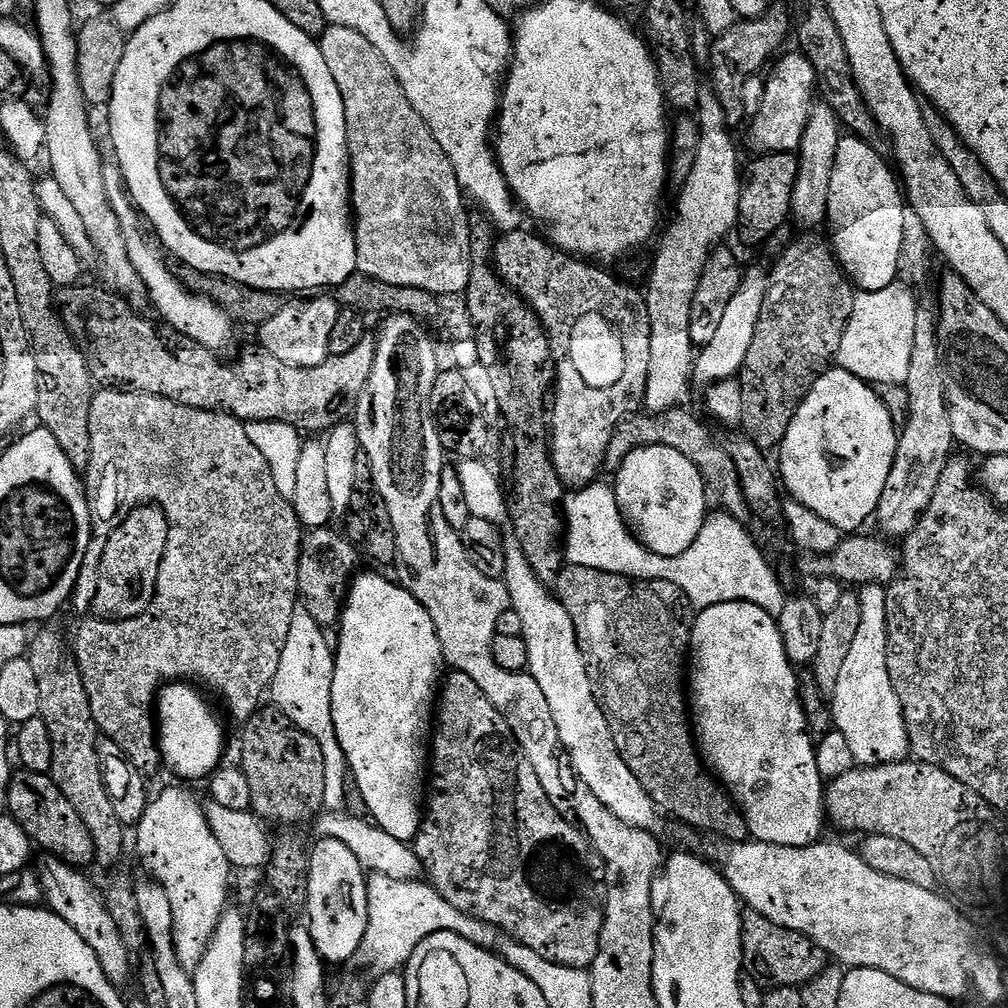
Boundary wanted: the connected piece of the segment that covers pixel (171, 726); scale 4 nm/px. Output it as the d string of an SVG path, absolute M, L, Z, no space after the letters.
M173 682L161 688L154 705L158 713L158 747L163 767L184 780L203 781L211 777L223 761L220 759L224 756L224 728L203 694L191 683Z

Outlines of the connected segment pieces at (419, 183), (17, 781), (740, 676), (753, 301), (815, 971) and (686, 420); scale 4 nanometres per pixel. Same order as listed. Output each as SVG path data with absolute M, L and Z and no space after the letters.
M331 25L318 37L322 50L322 58L326 58L326 66L330 74L334 74L334 82L338 82L338 94L342 94L342 102L346 110L346 130L348 131L348 158L352 169L352 215L356 229L356 271L362 275L376 278L393 286L417 287L433 292L439 298L452 296L455 292L467 293L470 274L472 273L472 229L468 220L468 208L464 205L466 193L460 187L454 166L450 158L446 158L446 150L438 146L438 138L430 134L430 126L422 122L422 114L410 106L410 98L406 98L406 90L398 82L394 70L386 66L386 58L374 50L374 46L358 30L350 30L346 26Z
M27 770L13 771L8 787L6 811L8 815L14 817L18 826L22 826L22 830L26 830L26 834L32 839L33 845L37 849L44 848L40 850L47 850L51 855L56 856L59 860L65 860L67 864L71 864L77 870L87 869L87 864L90 866L96 864L94 842L90 838L90 830L86 830L86 822L82 822L78 810L74 810L74 806L70 806L70 802L66 802L66 794L62 794L62 790L58 790L58 786L53 782L49 773Z
M722 604L695 613L690 649L690 720L705 765L736 801L755 843L805 848L821 839L824 824L826 828L826 781L818 774L816 744L800 705L798 672L788 661L777 617L759 610L726 610Z
M752 268L749 272L747 269L741 275L738 290L730 301L730 306L722 314L722 322L714 334L714 339L699 349L692 369L692 379L697 385L711 386L739 377L746 362L746 354L750 354L750 346L754 342L754 330L758 330L758 322L762 318L762 306L766 302L769 283L770 276L765 269L764 272L760 268Z
M751 910L745 911L742 916L742 950L742 964L747 975L772 988L800 988L818 978L826 966L826 953L806 938L806 934L786 930L770 922L770 918Z
M681 406L672 408L663 414L633 414L627 420L623 420L616 428L614 438L611 439L611 445L608 447L604 459L604 468L607 471L615 472L627 456L639 448L659 444L670 446L674 450L678 450L678 454L686 454L686 458L690 458L690 462L694 462L694 466L698 466L705 485L724 499L723 511L731 513L739 520L747 521L750 509L740 485L738 469L734 466L734 458L730 458L727 447L723 443L719 444L712 437L711 430L694 413L687 412L686 409L687 407Z

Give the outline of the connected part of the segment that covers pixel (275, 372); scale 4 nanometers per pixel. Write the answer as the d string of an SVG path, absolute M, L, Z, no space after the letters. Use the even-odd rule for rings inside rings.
M77 282L61 287L55 293L56 306L60 317L64 319L64 325L68 327L68 332L76 340L76 347L86 358L86 366L93 381L100 386L154 394L170 402L178 402L182 406L190 406L194 410L224 412L248 424L282 422L294 426L301 434L327 434L355 413L366 390L366 382L370 382L370 374L374 370L377 337L372 334L362 338L362 342L355 346L350 354L341 357L329 355L328 360L322 362L322 366L286 366L286 362L278 362L278 358L274 358L274 354L267 352L263 346L257 347L257 352L246 353L241 360L236 360L233 364L223 364L217 353L193 340L187 340L179 332L159 332L150 321L143 320L131 308L133 305L123 295L84 283Z

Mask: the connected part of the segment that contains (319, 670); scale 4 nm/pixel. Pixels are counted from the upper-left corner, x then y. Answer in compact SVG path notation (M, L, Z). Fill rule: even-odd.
M296 611L294 622L290 622L290 634L286 638L286 646L282 646L282 658L278 662L278 674L274 674L270 700L279 711L286 714L286 718L290 718L290 722L294 722L294 726L310 733L318 742L326 770L324 808L329 812L338 812L345 807L344 776L346 780L350 769L342 746L338 742L338 734L334 730L332 683L336 657L333 645L330 640L328 644L324 636L327 636L325 629L321 628L318 622L314 622L314 618L310 618L308 612Z

